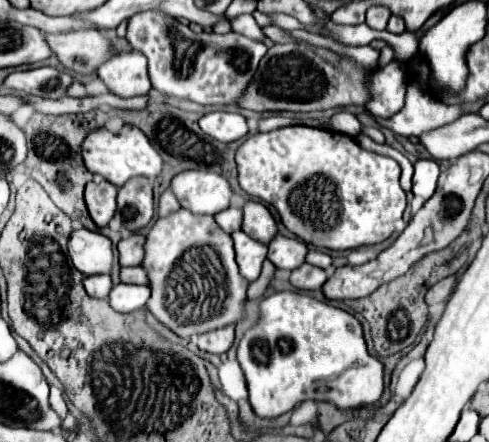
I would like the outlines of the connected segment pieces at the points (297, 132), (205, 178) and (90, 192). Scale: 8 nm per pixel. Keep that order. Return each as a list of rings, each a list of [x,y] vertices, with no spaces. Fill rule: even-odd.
[[[292,125],[270,133],[256,133],[238,147],[236,165],[240,187],[248,195],[276,207],[284,227],[316,247],[346,251],[382,243],[392,235],[394,221],[406,209],[406,193],[400,187],[400,165],[392,157],[362,149],[354,137],[338,131]]]
[[[192,169],[182,171],[172,179],[170,189],[178,197],[180,205],[200,215],[216,215],[230,205],[230,183],[212,171]]]
[[[102,181],[100,185],[96,185],[96,183],[86,185],[84,199],[86,199],[86,205],[88,205],[90,217],[98,227],[106,227],[108,221],[114,217],[116,193],[118,193],[118,189],[108,181]]]

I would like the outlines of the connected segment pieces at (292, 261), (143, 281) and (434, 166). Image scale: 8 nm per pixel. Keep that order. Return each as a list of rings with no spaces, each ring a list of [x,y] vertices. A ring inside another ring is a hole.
[[[284,235],[274,237],[274,241],[268,245],[268,259],[278,267],[278,269],[288,269],[294,271],[298,269],[308,255],[308,245],[300,239],[290,239]]]
[[[122,267],[120,279],[124,283],[134,283],[134,285],[148,285],[150,283],[148,273],[142,267]]]
[[[418,159],[418,163],[414,165],[412,193],[416,197],[422,197],[424,201],[428,201],[436,191],[438,175],[440,175],[440,167],[434,159]]]

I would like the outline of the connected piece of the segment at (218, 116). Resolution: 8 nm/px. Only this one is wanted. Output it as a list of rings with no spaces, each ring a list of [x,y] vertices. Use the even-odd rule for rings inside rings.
[[[214,111],[200,119],[200,129],[220,143],[230,143],[242,139],[248,133],[246,119],[240,113]]]

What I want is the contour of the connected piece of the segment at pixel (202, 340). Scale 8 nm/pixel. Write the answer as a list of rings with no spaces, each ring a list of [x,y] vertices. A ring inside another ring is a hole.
[[[226,325],[226,327],[220,327],[220,329],[198,335],[198,347],[202,351],[218,353],[218,355],[228,351],[232,341],[234,341],[234,325]]]

